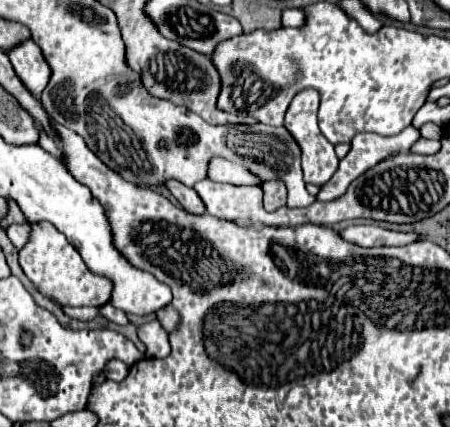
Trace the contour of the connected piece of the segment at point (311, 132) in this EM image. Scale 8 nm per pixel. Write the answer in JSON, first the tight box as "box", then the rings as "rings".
{"box":[286,89,338,185],"rings":[[[304,89],[290,103],[290,109],[286,113],[286,129],[290,133],[294,133],[294,139],[298,141],[298,145],[302,149],[304,181],[312,183],[312,185],[324,185],[334,175],[334,171],[338,169],[338,157],[336,157],[334,147],[330,145],[330,141],[326,141],[326,137],[318,129],[316,111],[318,111],[318,93],[314,93],[314,89]]]}

